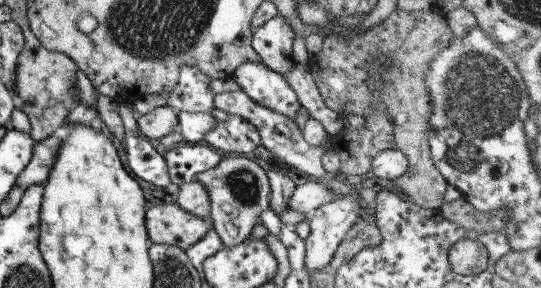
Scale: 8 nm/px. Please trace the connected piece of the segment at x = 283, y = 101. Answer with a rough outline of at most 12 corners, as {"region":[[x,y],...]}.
{"region":[[244,63],[232,78],[255,103],[295,122],[301,104],[282,75]]}

